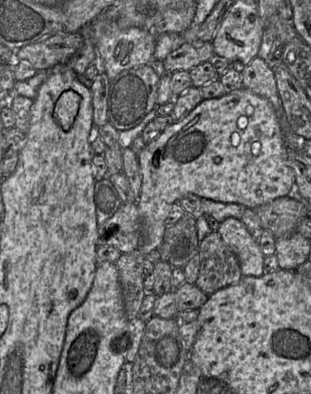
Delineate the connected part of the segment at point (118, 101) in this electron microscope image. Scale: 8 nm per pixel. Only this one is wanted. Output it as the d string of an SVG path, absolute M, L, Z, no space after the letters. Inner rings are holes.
M149 65L124 70L110 80L107 110L109 123L118 131L129 130L137 126L144 117L157 108L158 88L161 77Z

